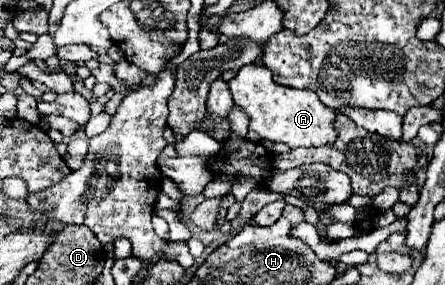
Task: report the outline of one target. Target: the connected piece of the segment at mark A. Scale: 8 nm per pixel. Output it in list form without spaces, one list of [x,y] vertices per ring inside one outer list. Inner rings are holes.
[[[246,64],[228,84],[234,104],[246,110],[246,114],[250,116],[250,130],[254,130],[260,138],[284,142],[290,148],[326,146],[336,140],[336,128],[334,128],[336,112],[332,108],[326,108],[314,92],[278,86],[272,80],[272,74],[266,66]]]

